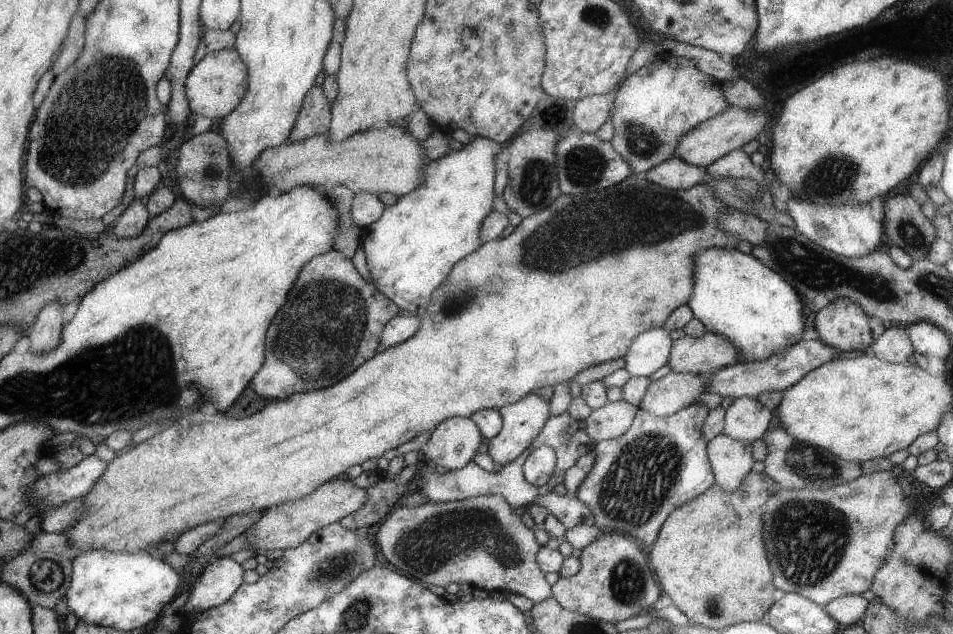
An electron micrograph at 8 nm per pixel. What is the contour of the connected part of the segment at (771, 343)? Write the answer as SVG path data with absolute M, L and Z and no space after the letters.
M707 248L693 256L693 290L687 304L692 309L693 317L707 331L727 337L740 350L736 362L762 360L798 342L795 336L789 338L789 334L797 334L803 328L803 309L797 296L793 296L792 286L785 284L779 274L772 272L751 254L742 254L737 248Z

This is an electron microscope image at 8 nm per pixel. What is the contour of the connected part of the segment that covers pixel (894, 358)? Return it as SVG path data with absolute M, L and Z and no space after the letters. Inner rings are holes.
M891 324L883 334L872 342L871 348L876 358L891 363L906 363L913 354L907 326Z

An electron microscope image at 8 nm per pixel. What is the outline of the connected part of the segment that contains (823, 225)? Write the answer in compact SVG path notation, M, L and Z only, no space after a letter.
M787 198L789 216L796 230L808 240L824 250L843 257L863 257L867 252L877 249L881 241L881 223L869 216L869 203L859 206L842 205L841 207L819 207L815 204L803 203Z

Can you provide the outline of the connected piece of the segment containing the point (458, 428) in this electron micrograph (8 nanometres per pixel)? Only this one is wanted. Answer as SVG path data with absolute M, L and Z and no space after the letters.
M452 417L432 430L424 453L448 470L461 469L472 460L481 443L480 430L468 417Z

